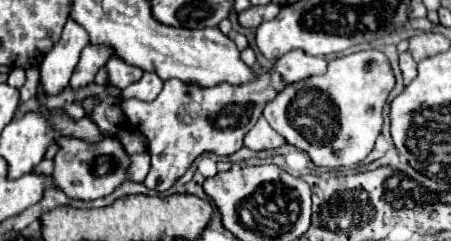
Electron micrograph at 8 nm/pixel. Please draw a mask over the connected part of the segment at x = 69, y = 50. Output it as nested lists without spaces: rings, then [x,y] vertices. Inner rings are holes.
[[[69,19],[67,25],[63,27],[61,39],[55,43],[55,47],[45,55],[45,59],[39,65],[41,83],[47,95],[55,95],[69,85],[73,69],[79,63],[79,55],[87,45],[89,33],[79,23]]]

